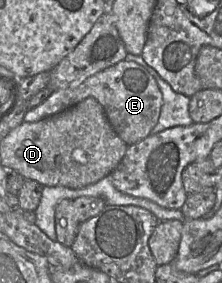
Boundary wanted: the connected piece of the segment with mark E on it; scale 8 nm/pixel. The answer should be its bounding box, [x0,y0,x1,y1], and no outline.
[23,59,162,146]

